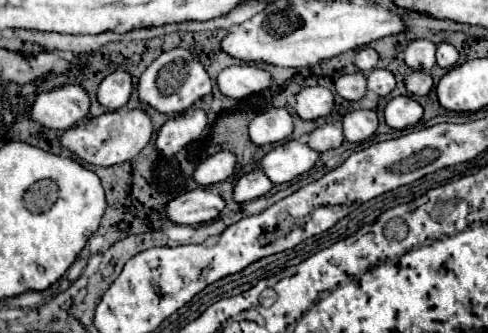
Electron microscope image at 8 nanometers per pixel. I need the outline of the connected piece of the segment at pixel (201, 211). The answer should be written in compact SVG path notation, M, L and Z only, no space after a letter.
M197 188L197 190L185 192L179 198L173 198L167 204L167 214L175 224L195 226L195 224L215 220L223 208L225 208L225 200L219 194L207 188Z

